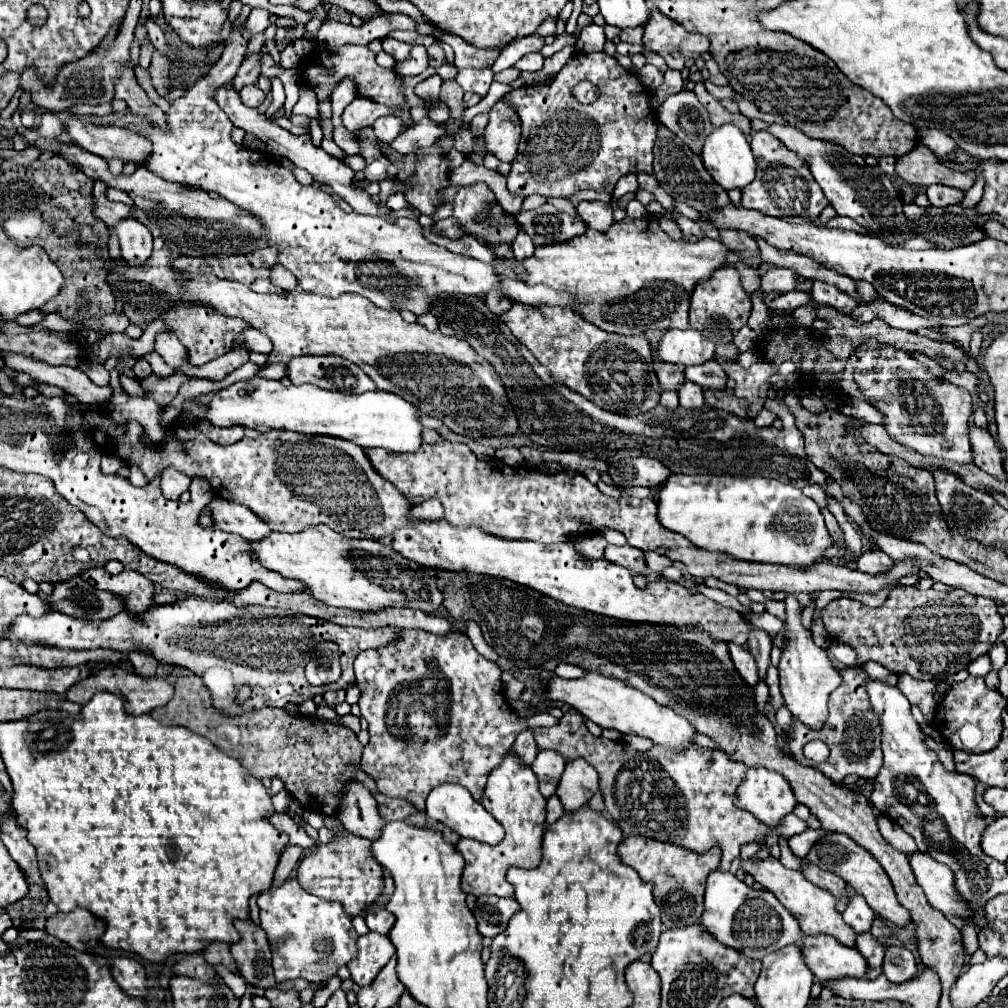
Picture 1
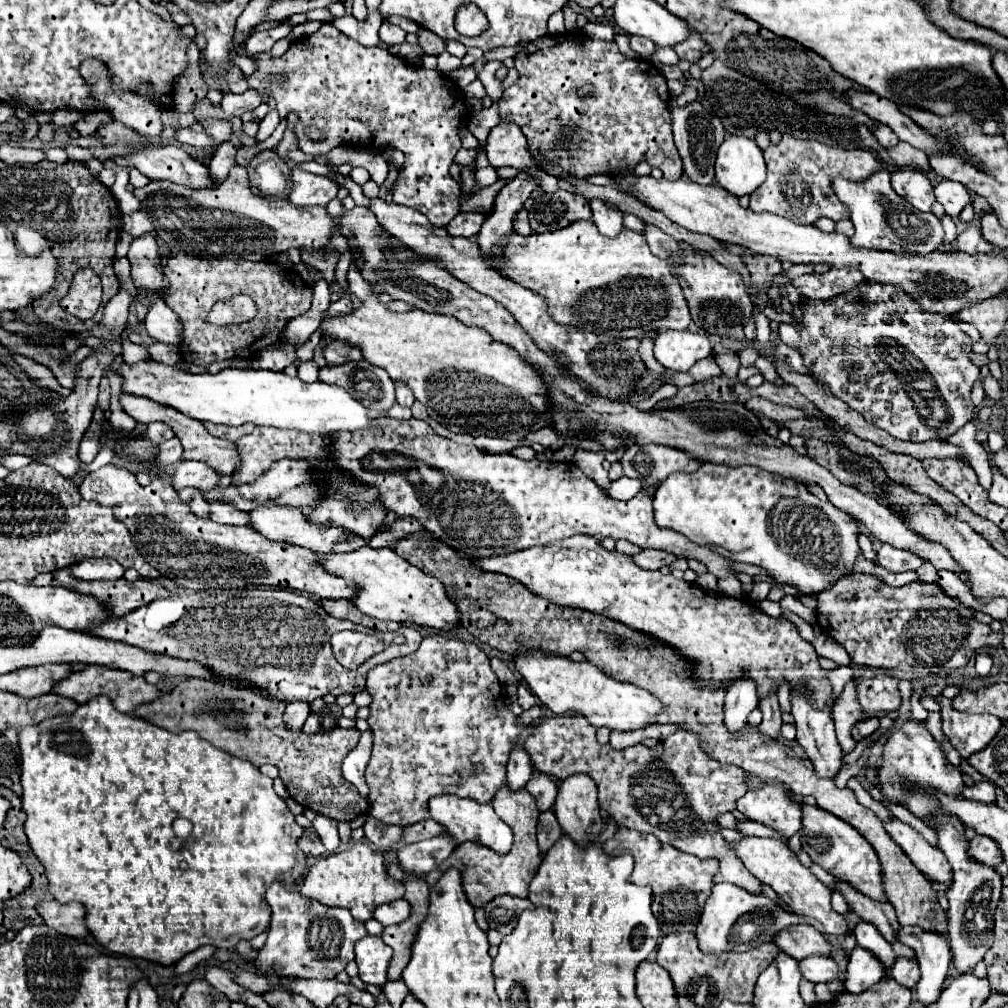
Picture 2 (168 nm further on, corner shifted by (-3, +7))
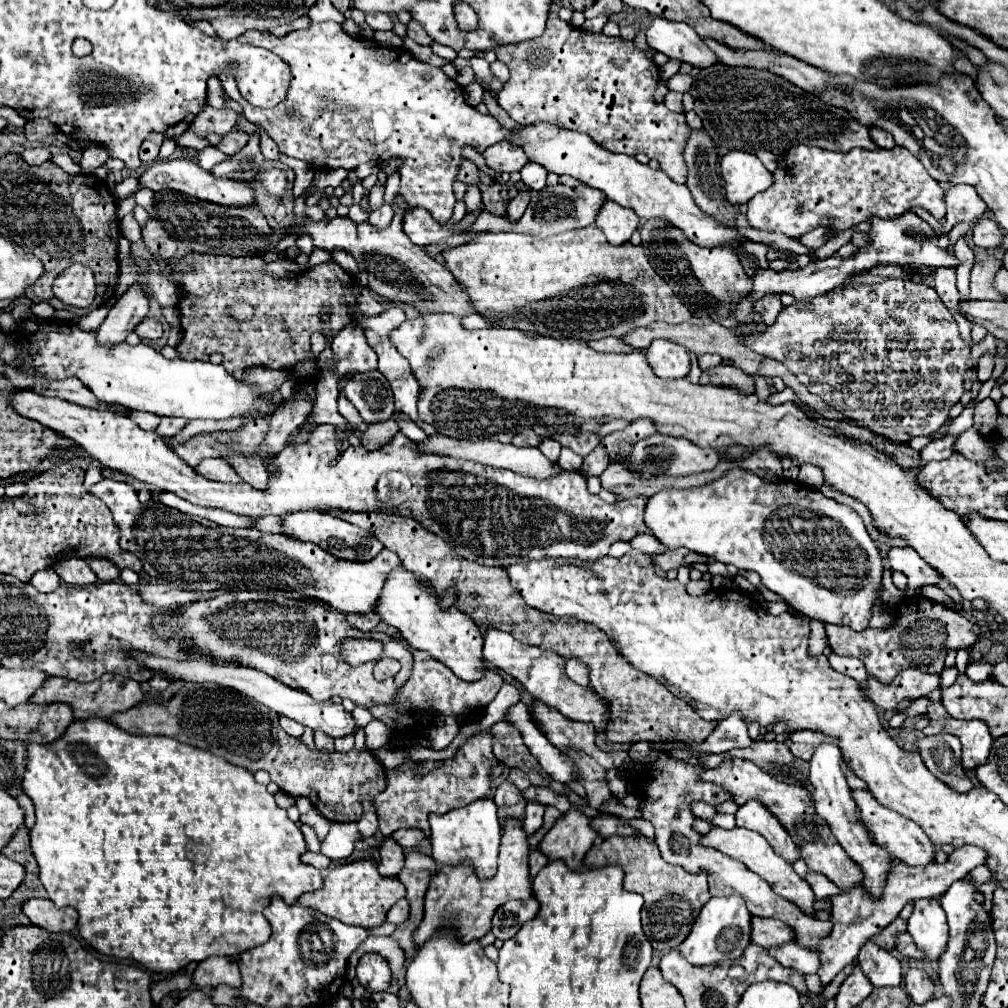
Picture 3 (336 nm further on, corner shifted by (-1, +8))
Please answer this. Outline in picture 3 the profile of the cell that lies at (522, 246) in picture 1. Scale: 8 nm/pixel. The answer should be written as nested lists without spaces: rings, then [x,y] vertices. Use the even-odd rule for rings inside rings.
[[[517,182],[517,192],[513,194],[513,198],[507,204],[507,218],[511,222],[519,220],[527,208],[527,204],[529,204],[529,192],[523,188],[523,182]]]

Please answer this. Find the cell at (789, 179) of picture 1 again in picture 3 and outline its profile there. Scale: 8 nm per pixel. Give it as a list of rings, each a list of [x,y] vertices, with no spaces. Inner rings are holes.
[[[801,144],[797,146],[797,154],[785,154],[777,162],[777,168],[773,172],[773,184],[765,192],[749,200],[747,220],[749,226],[757,230],[775,230],[791,238],[799,238],[817,226],[829,230],[849,230],[865,222],[871,214],[893,218],[915,206],[925,208],[935,220],[941,220],[945,216],[943,192],[945,190],[939,186],[939,182],[933,180],[927,174],[925,166],[903,146],[895,146],[893,150],[877,150],[877,152],[865,152],[861,148],[853,148],[849,152],[833,152],[833,150]]]

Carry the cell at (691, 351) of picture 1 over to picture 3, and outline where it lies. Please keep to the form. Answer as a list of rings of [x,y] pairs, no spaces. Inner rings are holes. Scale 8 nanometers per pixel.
[[[653,340],[647,348],[647,358],[659,378],[683,378],[691,370],[689,350],[673,340]]]

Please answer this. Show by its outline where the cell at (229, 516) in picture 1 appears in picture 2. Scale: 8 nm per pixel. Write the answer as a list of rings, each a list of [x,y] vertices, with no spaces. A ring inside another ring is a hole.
[[[259,507],[249,513],[251,515],[251,527],[259,531],[261,535],[269,537],[271,541],[287,541],[299,547],[307,547],[315,553],[347,553],[351,549],[361,549],[367,545],[363,537],[355,537],[355,533],[347,533],[347,529],[339,529],[327,523],[311,523],[307,515],[303,515],[297,507]]]

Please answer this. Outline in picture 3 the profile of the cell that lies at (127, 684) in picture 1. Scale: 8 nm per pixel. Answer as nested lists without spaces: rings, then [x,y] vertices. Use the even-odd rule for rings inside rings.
[[[103,674],[101,678],[93,680],[93,682],[77,682],[77,680],[69,680],[69,678],[49,678],[33,696],[31,702],[35,704],[51,704],[51,702],[65,702],[73,708],[73,714],[77,720],[85,720],[89,716],[113,716],[117,712],[125,712],[133,706],[137,706],[143,700],[143,690],[141,684],[125,678],[121,674]]]

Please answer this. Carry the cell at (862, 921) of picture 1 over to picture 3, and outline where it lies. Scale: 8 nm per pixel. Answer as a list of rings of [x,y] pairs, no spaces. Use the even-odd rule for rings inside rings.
[[[867,940],[857,956],[857,962],[873,986],[899,986],[901,964],[891,956],[889,950]]]

